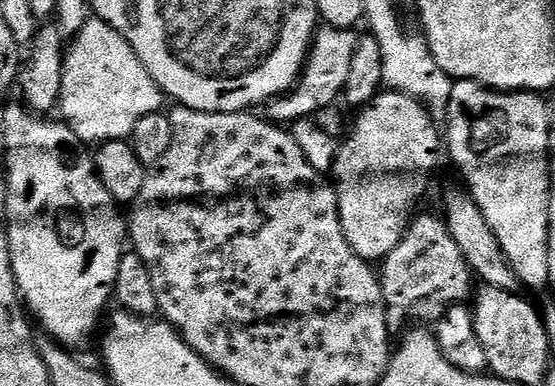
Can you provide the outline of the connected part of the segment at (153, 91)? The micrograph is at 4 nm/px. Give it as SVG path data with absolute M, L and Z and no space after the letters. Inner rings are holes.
M87 21L70 42L63 58L63 78L58 112L73 135L84 143L122 141L130 138L137 119L164 108L165 94L145 71L131 44L109 23Z

